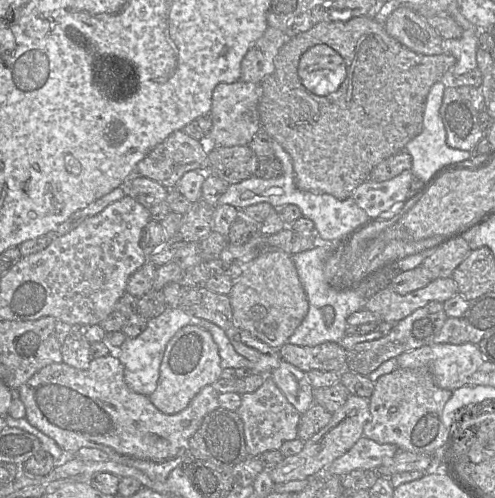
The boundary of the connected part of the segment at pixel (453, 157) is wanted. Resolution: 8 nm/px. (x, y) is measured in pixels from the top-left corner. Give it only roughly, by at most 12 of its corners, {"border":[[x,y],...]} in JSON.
{"border":[[447,81],[431,87],[423,129],[405,151],[426,185],[442,165],[472,158],[447,144],[439,113]]}

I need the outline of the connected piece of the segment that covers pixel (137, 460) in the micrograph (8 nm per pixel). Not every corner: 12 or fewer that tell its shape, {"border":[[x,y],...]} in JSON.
{"border":[[111,354],[17,390],[66,452],[96,448],[165,482],[219,408],[205,386],[166,415]]}

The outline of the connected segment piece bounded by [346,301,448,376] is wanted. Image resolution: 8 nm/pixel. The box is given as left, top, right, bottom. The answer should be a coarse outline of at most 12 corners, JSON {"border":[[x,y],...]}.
{"border":[[431,301],[385,336],[346,350],[346,367],[368,376],[383,362],[433,343],[447,318]]}

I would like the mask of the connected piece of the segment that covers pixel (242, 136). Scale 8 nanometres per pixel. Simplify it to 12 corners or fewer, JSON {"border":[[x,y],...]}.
{"border":[[219,83],[210,146],[248,145],[261,129],[260,83]]}

